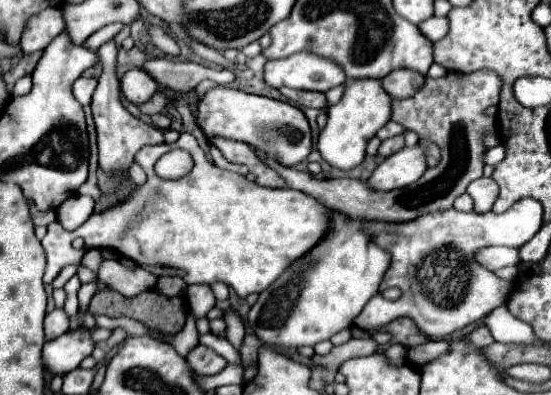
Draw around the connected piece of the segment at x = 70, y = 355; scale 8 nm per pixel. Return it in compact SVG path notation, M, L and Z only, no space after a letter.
M89 329L67 331L61 337L43 345L43 367L51 375L65 375L79 367L79 363L91 355L95 343Z

